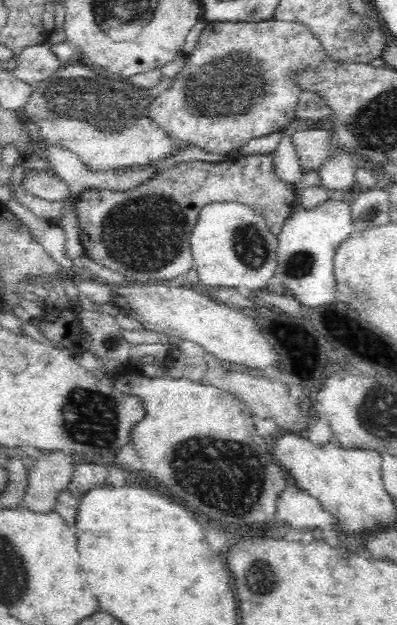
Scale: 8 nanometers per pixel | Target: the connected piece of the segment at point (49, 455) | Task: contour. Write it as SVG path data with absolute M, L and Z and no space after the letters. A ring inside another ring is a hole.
M42 451L35 465L29 469L28 489L23 506L35 513L49 513L55 510L57 495L66 491L76 467L68 453Z

